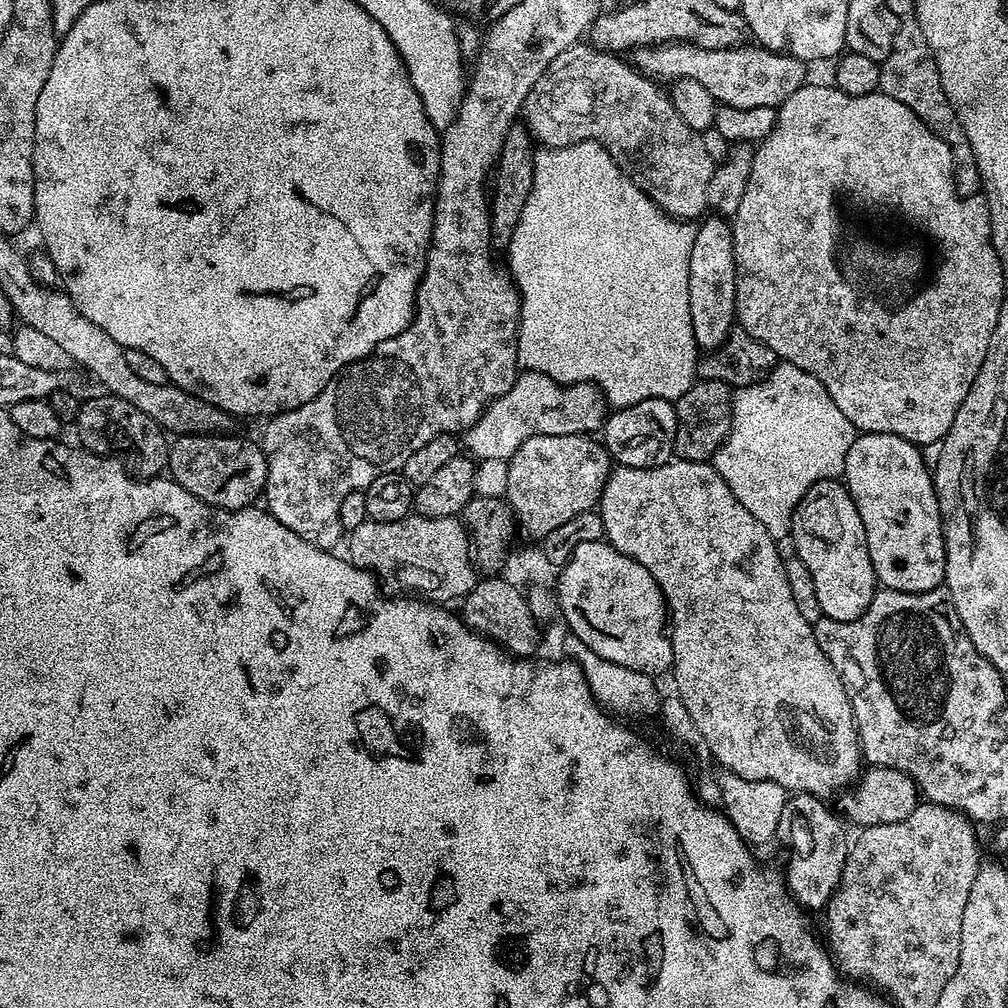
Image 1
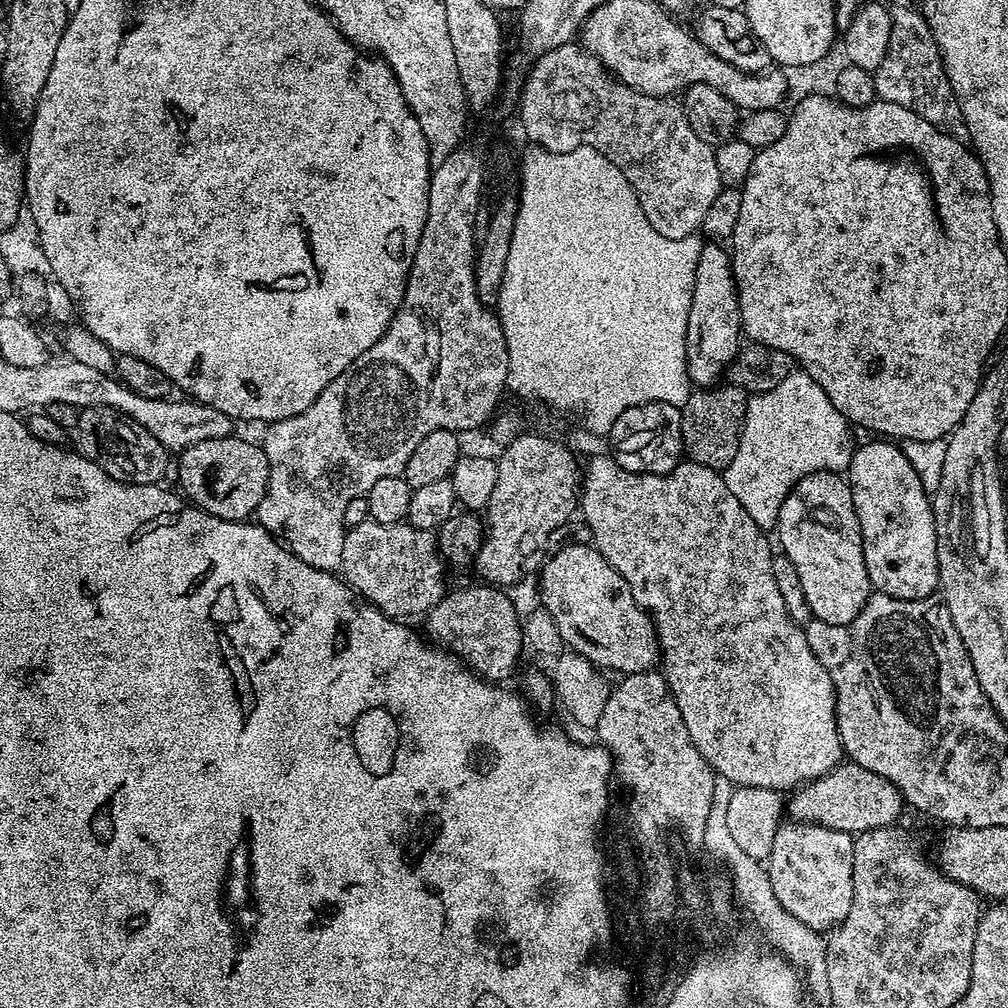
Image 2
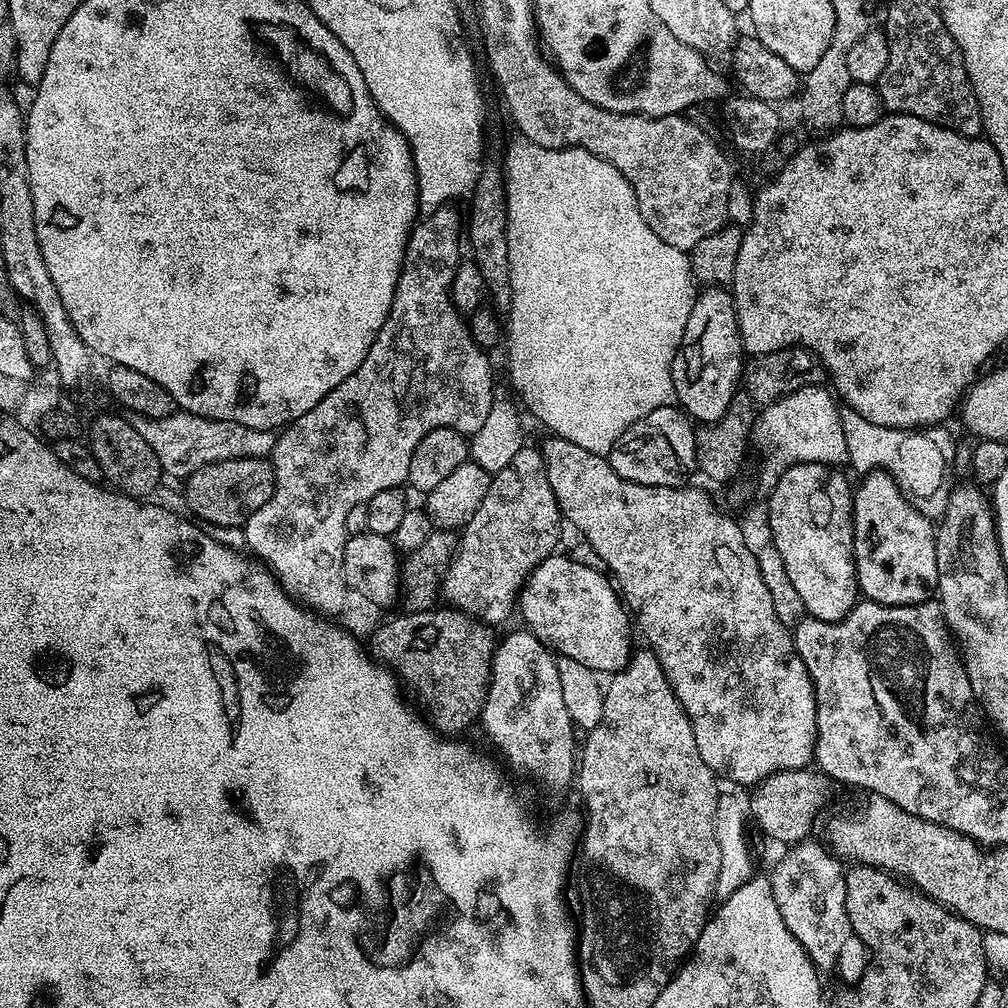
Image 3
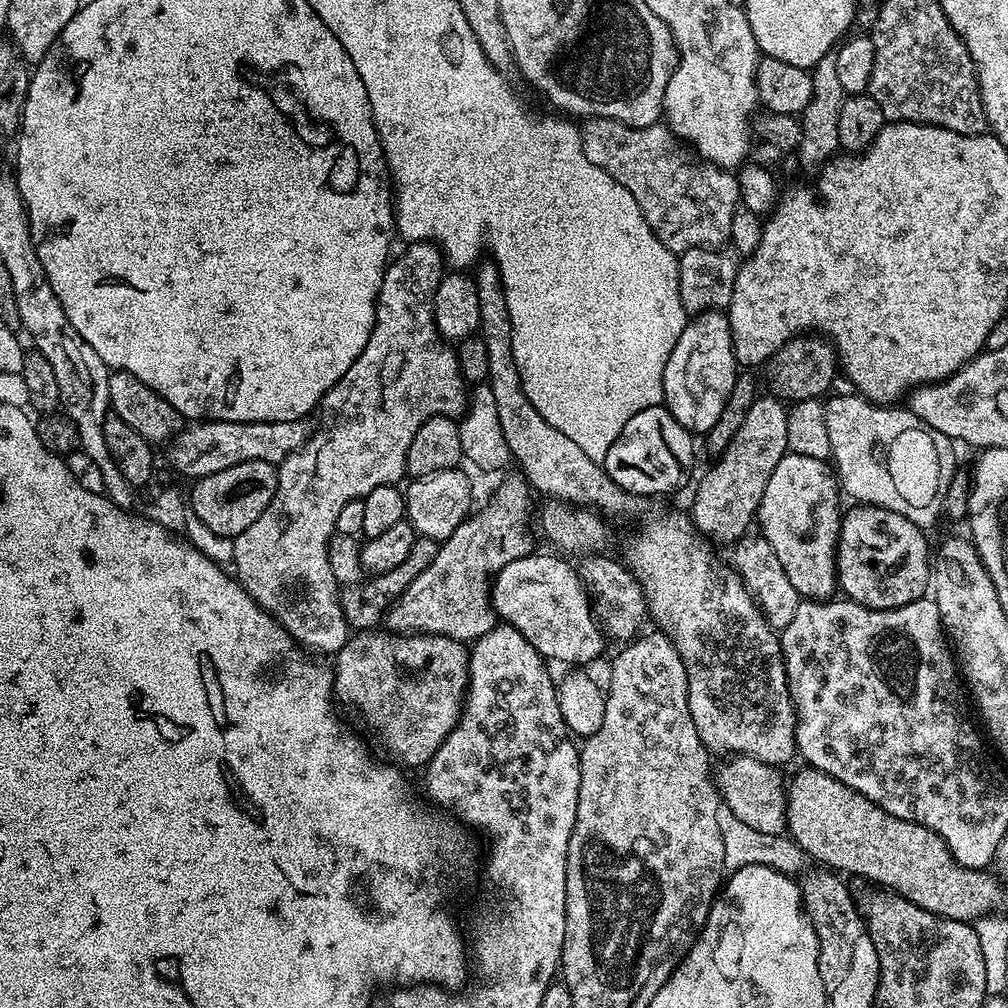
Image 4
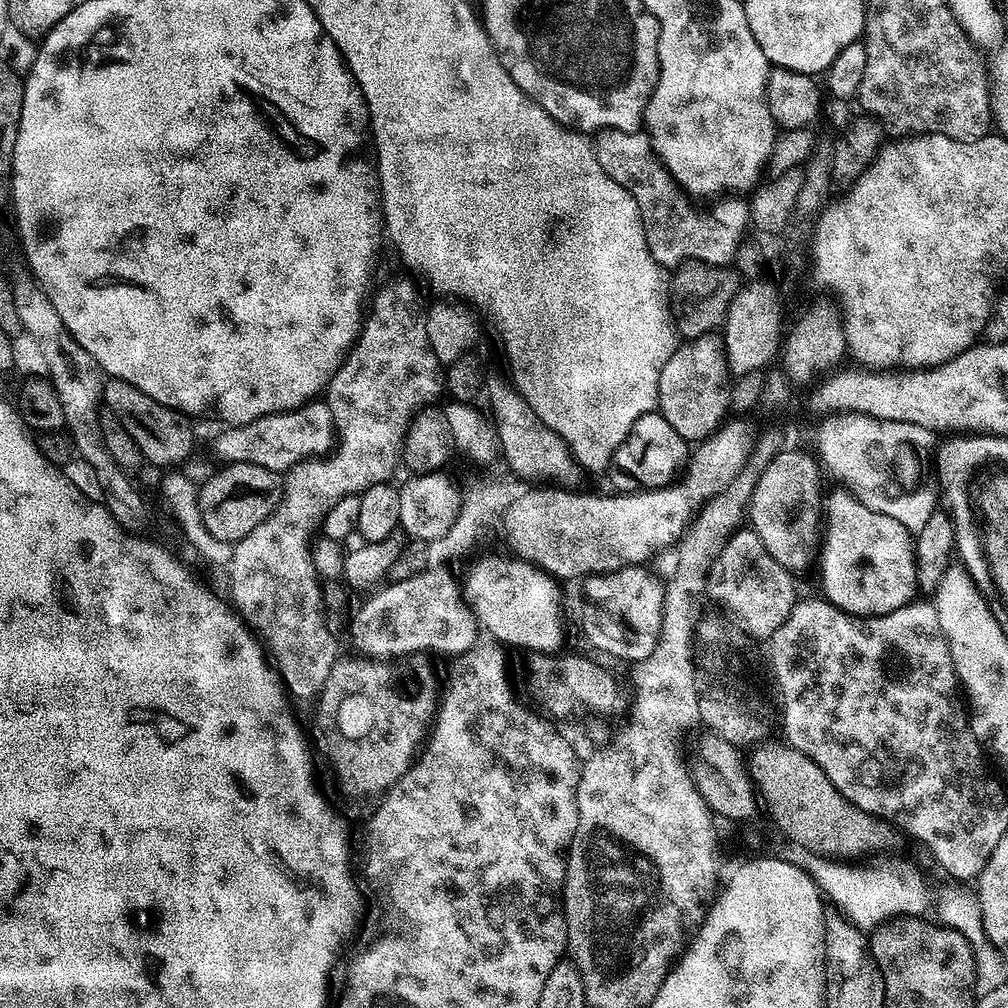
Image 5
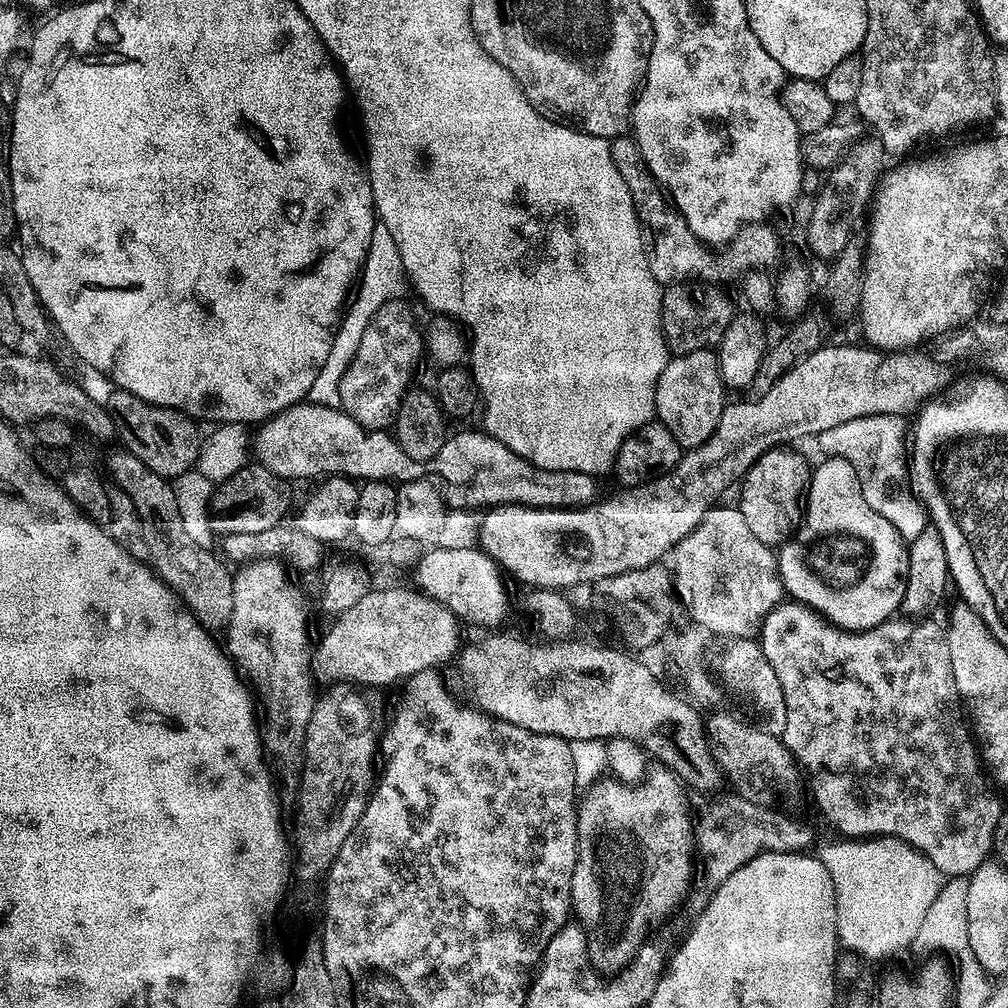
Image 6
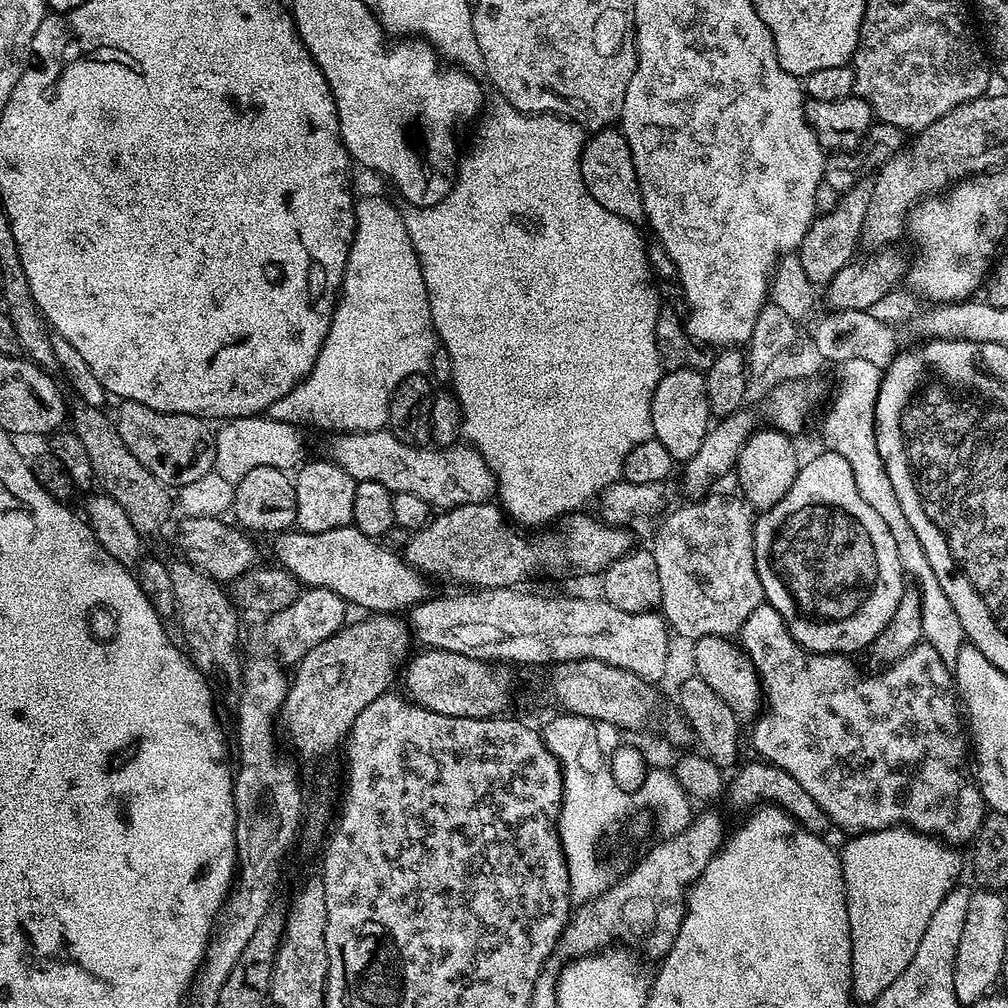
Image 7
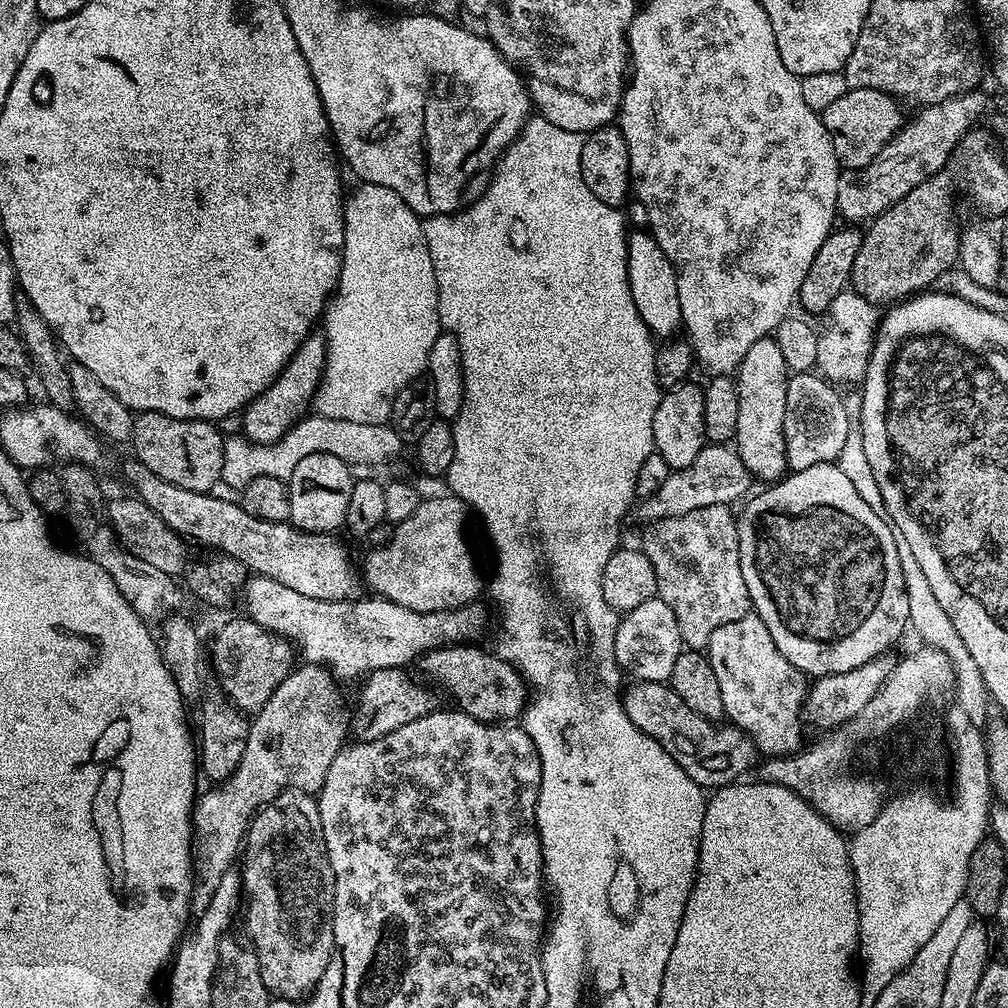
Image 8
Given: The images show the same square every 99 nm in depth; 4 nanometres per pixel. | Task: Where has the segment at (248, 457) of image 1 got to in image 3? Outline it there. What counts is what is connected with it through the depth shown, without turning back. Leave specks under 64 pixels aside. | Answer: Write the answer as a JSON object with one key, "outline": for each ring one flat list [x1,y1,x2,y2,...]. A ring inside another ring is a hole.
{"outline":[[242,458,227,460,210,466,202,466,195,474,187,477,184,496,188,499,188,508,205,525,216,528,239,528,243,526,272,497,274,490,274,470,267,459]]}

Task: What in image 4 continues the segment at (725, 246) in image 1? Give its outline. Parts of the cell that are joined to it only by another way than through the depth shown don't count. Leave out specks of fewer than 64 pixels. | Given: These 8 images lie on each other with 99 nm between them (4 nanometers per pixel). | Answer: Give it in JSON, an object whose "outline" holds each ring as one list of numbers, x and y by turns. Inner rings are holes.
{"outline":[[720,310,693,315,666,362,663,407,678,418,686,431,707,434,714,422,722,418,722,410,726,410,737,375,738,365,727,315]]}

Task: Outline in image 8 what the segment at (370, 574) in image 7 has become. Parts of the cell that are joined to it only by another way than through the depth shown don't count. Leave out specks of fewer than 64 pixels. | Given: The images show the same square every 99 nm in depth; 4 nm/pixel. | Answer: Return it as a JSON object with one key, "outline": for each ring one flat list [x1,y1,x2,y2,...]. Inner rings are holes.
{"outline":[[129,458,124,464,124,476,133,493,139,496,170,530,183,536,189,542,197,540,212,550,219,550,223,555,238,559,257,576,274,578,306,598,319,600,351,600,362,588,362,576,352,565,352,556,348,548,337,537,323,532,304,532,290,522,279,524,262,518,254,518,239,502,226,502,212,496,211,492,182,490,174,482,166,482,146,470,140,460]]}

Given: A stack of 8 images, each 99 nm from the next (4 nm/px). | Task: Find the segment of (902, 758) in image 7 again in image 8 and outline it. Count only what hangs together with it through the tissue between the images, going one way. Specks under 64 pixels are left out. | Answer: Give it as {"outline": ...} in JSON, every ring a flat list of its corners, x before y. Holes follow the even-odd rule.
{"outline":[[749,614,738,618,738,622,718,626,710,634,706,655,710,666,714,666,718,690,722,690,725,717,741,728,765,757,801,751,800,724,810,684,804,673,782,658,782,650,774,646,766,622,758,615]]}

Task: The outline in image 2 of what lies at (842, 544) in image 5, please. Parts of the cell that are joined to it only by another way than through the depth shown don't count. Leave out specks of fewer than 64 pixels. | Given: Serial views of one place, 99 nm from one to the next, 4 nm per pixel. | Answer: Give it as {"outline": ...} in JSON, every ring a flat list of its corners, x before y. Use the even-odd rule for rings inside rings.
{"outline":[[872,438,869,444,864,444,855,449,852,453,852,461,846,469,846,479,852,488,854,498,854,510,860,523,860,533,864,543,864,557,866,558,866,570,872,583,873,589,878,592,885,592,888,596,893,596,899,600,921,600,933,595,940,586,940,571,938,570,938,538,936,537,936,523,932,513,932,502,924,484,920,481,920,475,916,472,915,466,908,461,907,451,899,443,888,438]]}

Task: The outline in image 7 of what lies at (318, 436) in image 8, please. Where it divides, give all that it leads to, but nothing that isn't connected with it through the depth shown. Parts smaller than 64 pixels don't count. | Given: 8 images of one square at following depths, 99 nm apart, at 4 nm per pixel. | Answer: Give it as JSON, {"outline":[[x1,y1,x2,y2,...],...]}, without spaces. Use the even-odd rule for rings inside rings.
{"outline":[[265,415,240,416,225,421,215,431,215,466,213,471,223,479,236,485,254,470,255,466,274,466,289,471,299,465,304,450,301,429,293,424,278,422],[219,428,221,428,219,430],[298,462,298,463,297,463]]}

